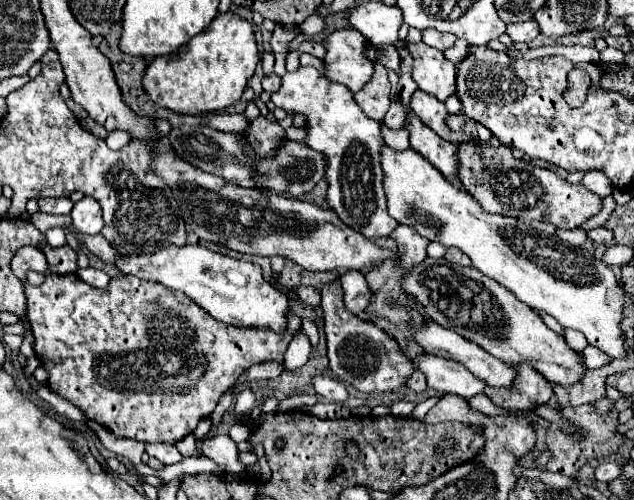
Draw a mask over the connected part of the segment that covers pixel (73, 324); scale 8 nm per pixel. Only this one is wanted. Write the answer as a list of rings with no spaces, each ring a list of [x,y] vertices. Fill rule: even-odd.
[[[47,274],[41,286],[25,284],[25,296],[27,318],[35,336],[33,348],[49,372],[47,386],[115,436],[145,444],[175,444],[187,434],[193,434],[199,420],[213,414],[223,392],[235,384],[243,370],[261,362],[283,362],[293,334],[301,328],[301,318],[295,314],[289,314],[289,326],[283,334],[265,328],[225,326],[215,322],[203,308],[185,298],[185,294],[133,276],[117,276],[109,288],[99,290],[81,282],[77,274]]]

